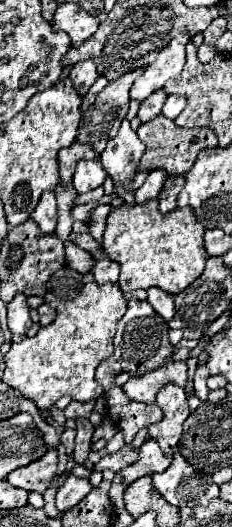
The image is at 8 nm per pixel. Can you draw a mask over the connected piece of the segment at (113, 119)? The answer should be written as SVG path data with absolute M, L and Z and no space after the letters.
M143 68L127 72L103 88L95 102L83 112L75 138L77 144L89 144L97 154L105 150L105 144L117 134L117 128L129 110L129 88L141 72Z

